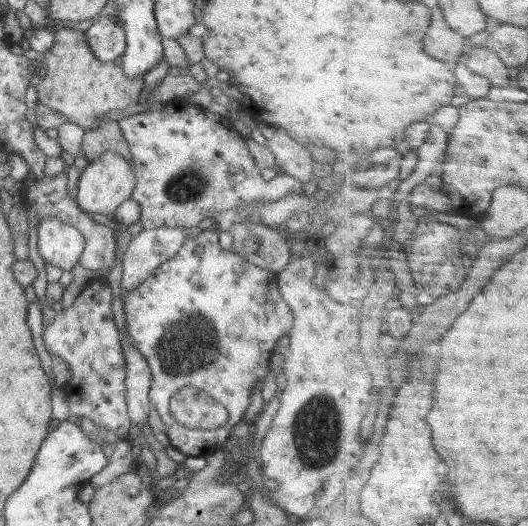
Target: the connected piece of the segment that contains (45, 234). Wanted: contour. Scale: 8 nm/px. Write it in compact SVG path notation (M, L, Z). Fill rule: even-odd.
M56 217L42 219L37 229L37 248L46 265L71 272L79 263L85 248L82 233Z

